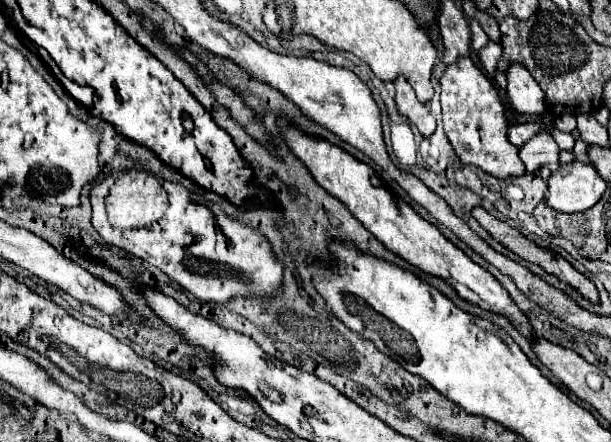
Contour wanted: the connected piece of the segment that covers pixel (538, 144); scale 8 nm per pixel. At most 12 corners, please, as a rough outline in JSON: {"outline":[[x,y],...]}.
{"outline":[[542,127],[519,148],[527,172],[559,164],[559,146]]}

